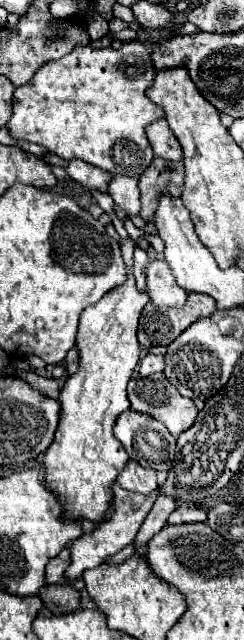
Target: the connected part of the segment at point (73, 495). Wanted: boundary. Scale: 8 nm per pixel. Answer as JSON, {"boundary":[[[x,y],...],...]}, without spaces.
{"boundary":[[[132,268],[128,270],[128,280],[110,292],[102,296],[96,304],[88,306],[80,314],[80,326],[78,326],[78,336],[76,336],[76,348],[78,348],[78,370],[72,374],[60,392],[60,422],[54,434],[54,442],[44,454],[44,482],[48,488],[52,488],[60,502],[64,504],[64,514],[66,518],[80,520],[88,518],[92,522],[98,522],[102,514],[108,510],[110,500],[112,500],[112,482],[116,476],[122,472],[124,464],[128,462],[128,454],[120,440],[112,434],[116,418],[130,408],[130,402],[126,398],[126,384],[132,378],[132,372],[138,364],[138,354],[140,354],[140,344],[136,340],[136,328],[138,328],[138,318],[142,308],[150,302],[150,296],[146,290],[138,290],[134,272]]]}

